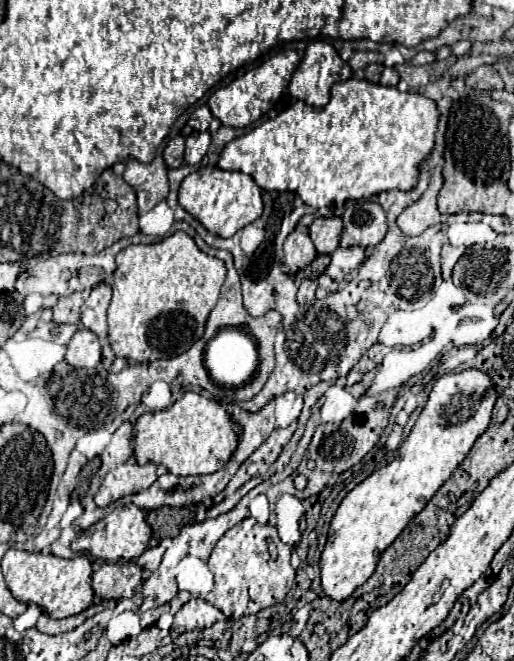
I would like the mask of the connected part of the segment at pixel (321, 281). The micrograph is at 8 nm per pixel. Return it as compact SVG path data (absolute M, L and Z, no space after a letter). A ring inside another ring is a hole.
M322 273L320 277L318 277L318 289L316 289L316 299L324 299L326 295L330 295L330 289L332 289L332 279L326 275L326 273Z

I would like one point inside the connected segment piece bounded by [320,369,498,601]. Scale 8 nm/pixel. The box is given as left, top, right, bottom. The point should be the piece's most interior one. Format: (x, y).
(458, 411)

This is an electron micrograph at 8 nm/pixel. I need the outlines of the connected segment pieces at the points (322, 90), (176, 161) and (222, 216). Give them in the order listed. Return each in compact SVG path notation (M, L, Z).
M314 41L306 47L288 91L294 99L304 101L306 105L322 107L330 101L330 87L350 77L352 69L340 59L338 51L330 43Z
M176 135L164 149L164 161L168 169L178 169L184 165L184 137Z
M200 167L190 173L180 185L178 203L198 219L208 233L218 237L232 237L262 215L262 195L254 179L240 171L224 171L218 167Z

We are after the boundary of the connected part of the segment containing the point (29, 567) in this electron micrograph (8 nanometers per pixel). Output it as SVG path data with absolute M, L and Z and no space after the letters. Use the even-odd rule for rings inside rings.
M8 549L2 559L2 571L6 587L20 603L36 603L52 619L64 619L82 613L92 605L92 565L84 555L74 559L60 559L52 553L28 553L18 549Z

